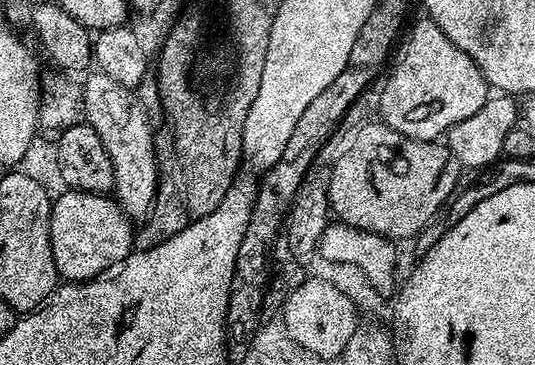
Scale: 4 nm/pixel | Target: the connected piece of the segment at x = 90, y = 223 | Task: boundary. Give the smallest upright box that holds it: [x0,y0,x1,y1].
[50,189,134,283]

